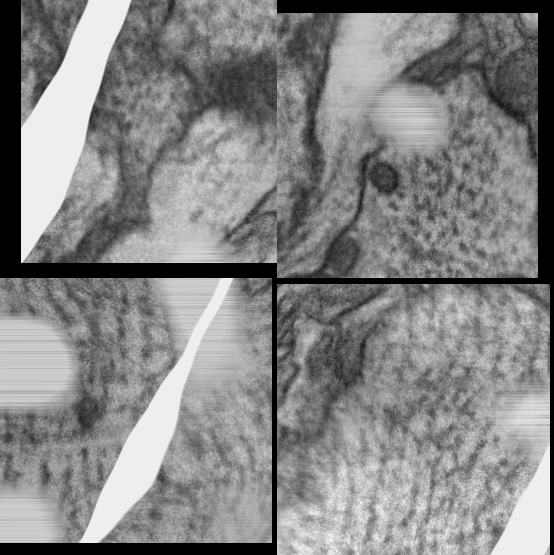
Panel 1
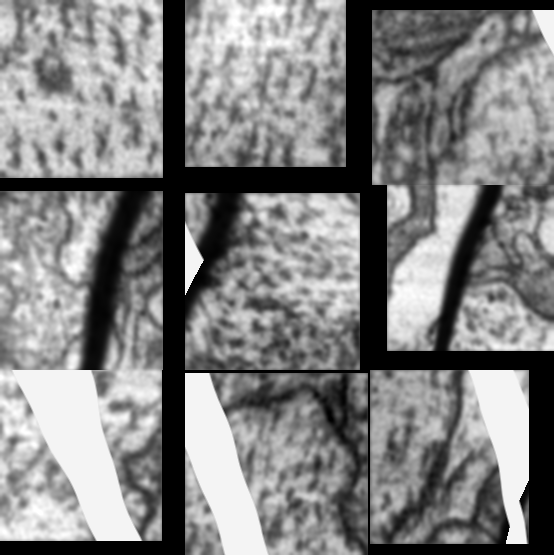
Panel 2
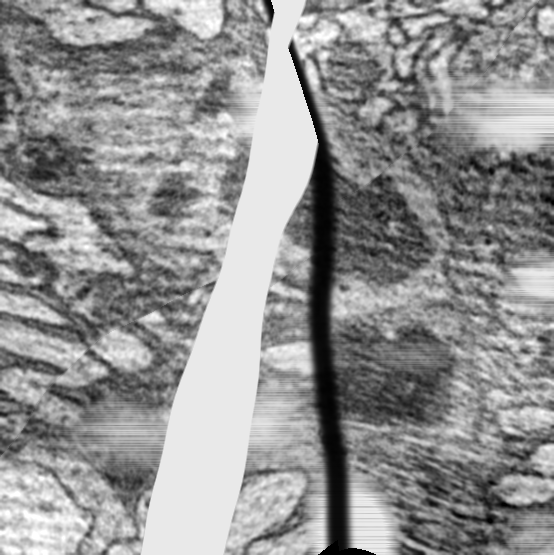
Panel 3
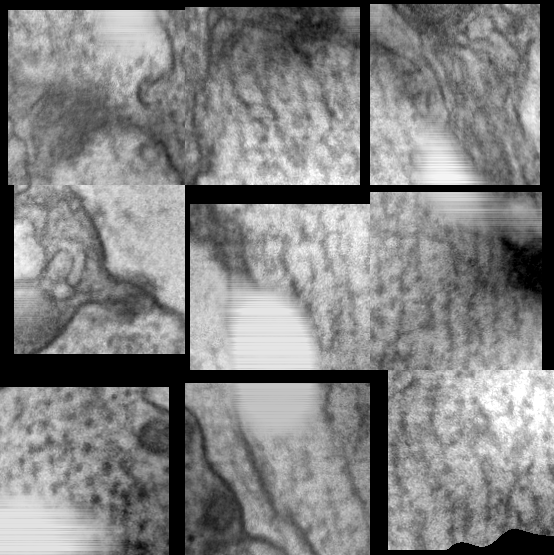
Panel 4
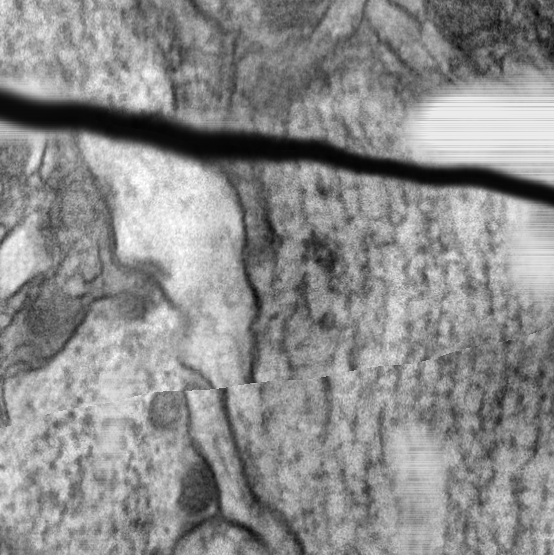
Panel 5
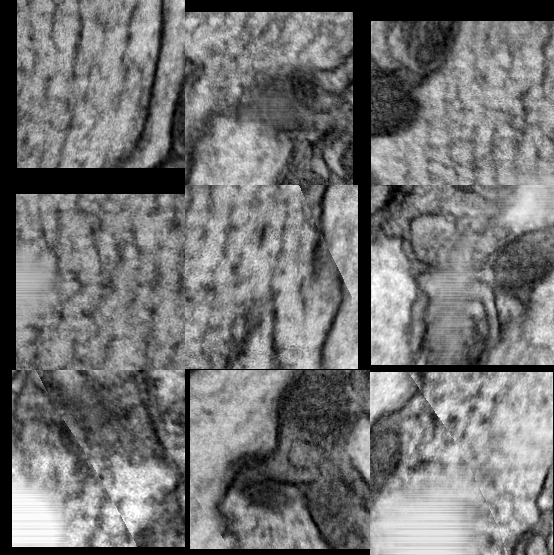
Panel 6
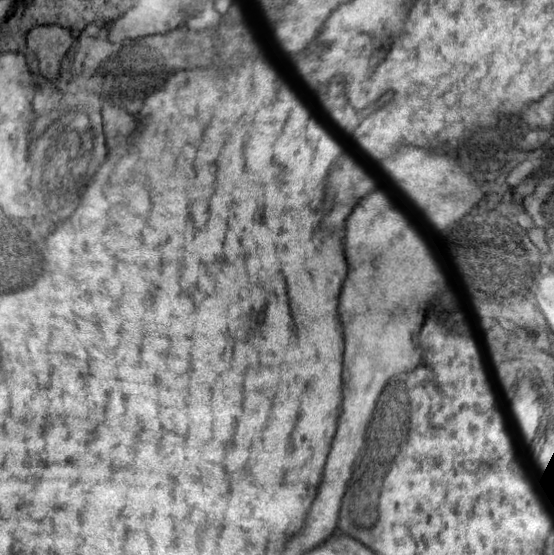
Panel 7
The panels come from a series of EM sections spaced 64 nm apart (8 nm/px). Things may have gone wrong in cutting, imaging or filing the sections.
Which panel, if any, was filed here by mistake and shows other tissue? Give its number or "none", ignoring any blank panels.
3

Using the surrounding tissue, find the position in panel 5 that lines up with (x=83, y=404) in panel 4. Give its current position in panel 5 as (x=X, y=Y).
(x=130, y=372)

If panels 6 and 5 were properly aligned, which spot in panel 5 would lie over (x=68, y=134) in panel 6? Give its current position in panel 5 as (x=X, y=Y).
(x=323, y=483)

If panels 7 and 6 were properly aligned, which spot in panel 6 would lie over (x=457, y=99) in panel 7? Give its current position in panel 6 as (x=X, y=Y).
(x=250, y=63)

